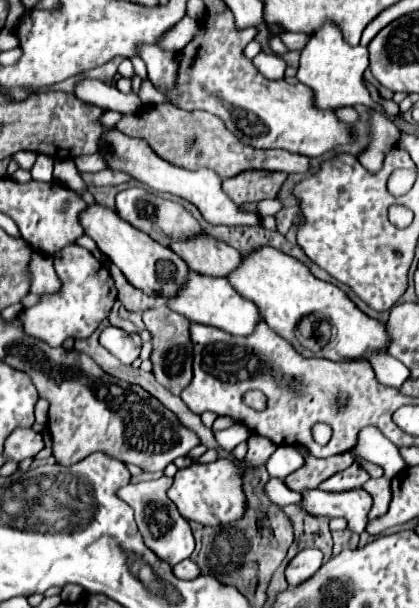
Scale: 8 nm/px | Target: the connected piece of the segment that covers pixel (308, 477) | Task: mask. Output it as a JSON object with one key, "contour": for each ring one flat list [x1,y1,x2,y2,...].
{"contour":[[302,447,302,455,304,455,304,465,284,479,284,483,298,493,306,489,316,489,322,481,350,467,352,463,352,453,340,453,334,457,320,459,320,457,314,457,306,447]]}

